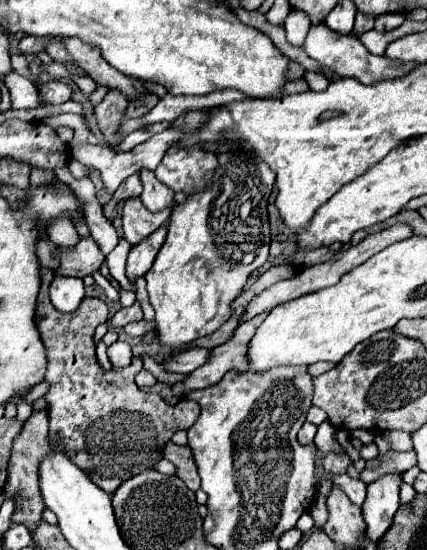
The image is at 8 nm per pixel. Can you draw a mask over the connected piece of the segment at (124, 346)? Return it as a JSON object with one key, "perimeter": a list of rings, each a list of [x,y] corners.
{"perimeter":[[[115,342],[113,346],[109,346],[107,348],[107,354],[109,354],[109,360],[113,362],[113,366],[115,368],[125,368],[125,366],[129,366],[131,364],[131,358],[133,358],[133,354],[131,354],[131,346],[127,344],[127,342]]]}

